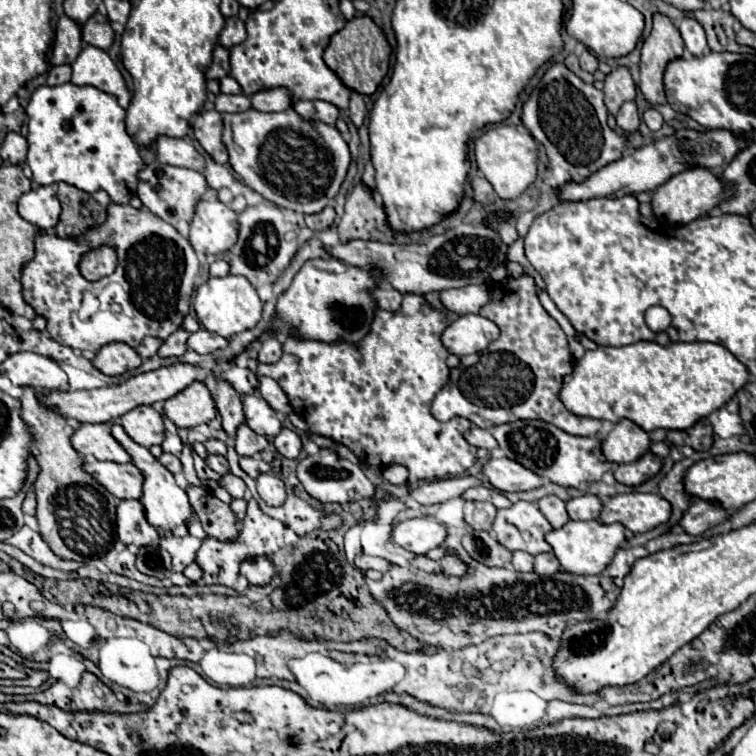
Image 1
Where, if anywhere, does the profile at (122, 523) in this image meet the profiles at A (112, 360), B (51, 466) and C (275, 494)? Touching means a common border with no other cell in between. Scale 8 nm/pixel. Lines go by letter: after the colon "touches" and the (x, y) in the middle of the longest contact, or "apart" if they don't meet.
A: apart
B: touches (115, 520)
C: apart

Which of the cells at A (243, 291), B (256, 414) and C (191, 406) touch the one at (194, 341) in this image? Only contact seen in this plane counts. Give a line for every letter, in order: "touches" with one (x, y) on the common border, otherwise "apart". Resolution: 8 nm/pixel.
A: touches (214, 333)
B: apart
C: apart

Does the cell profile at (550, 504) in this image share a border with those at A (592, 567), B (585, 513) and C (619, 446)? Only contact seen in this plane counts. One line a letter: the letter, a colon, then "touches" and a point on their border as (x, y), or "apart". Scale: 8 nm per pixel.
A: touches (562, 525)
B: touches (567, 512)
C: apart

